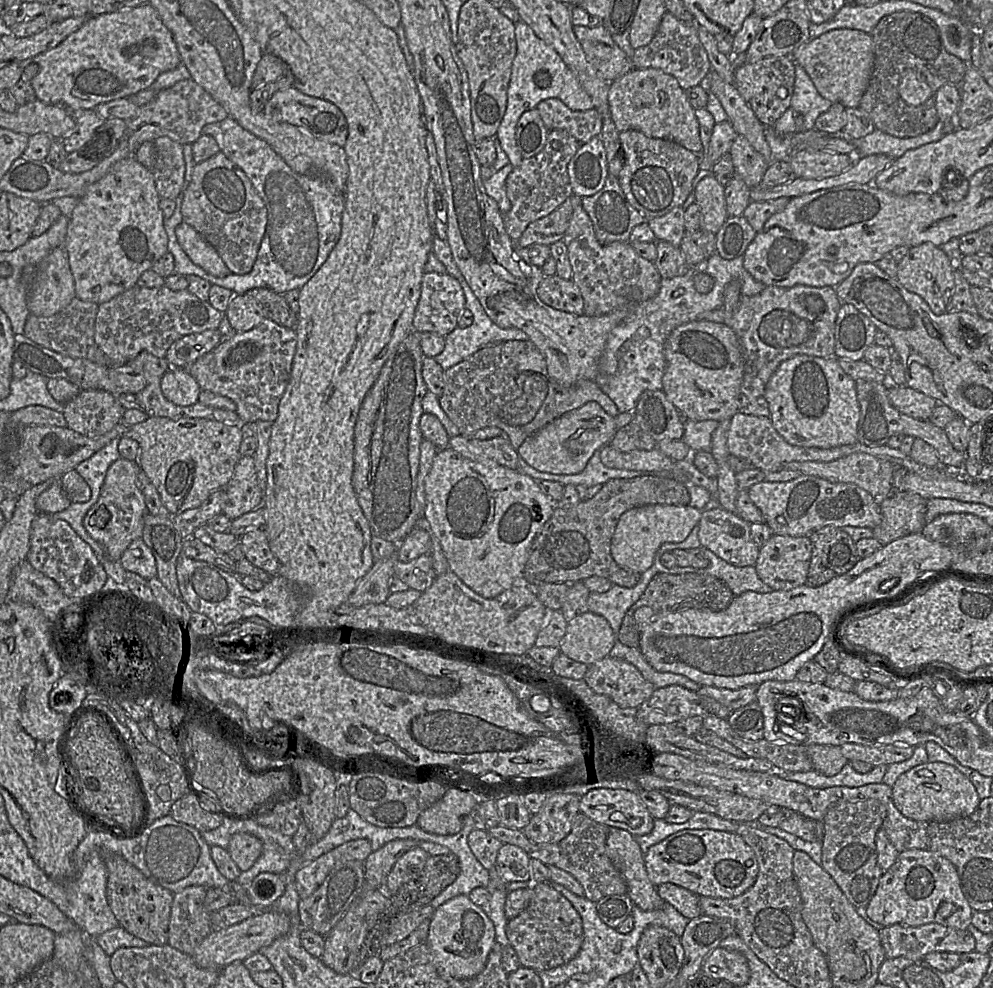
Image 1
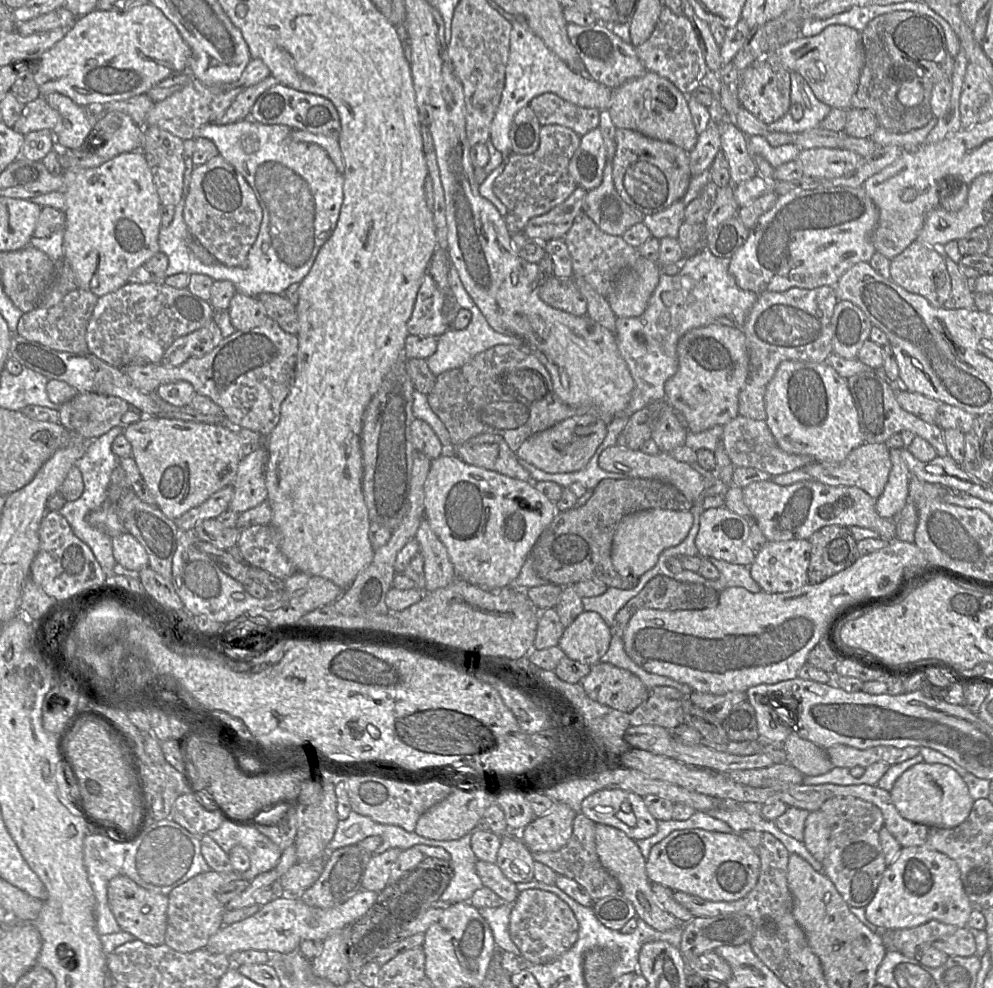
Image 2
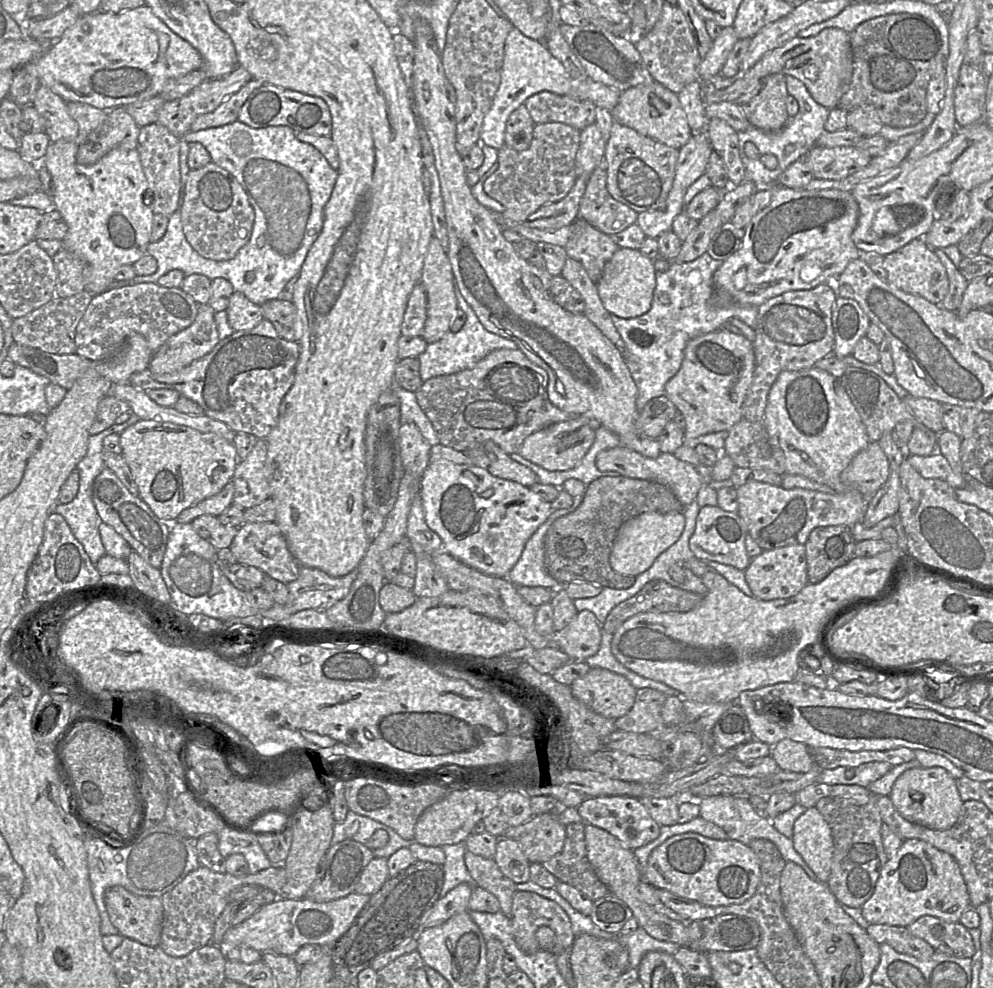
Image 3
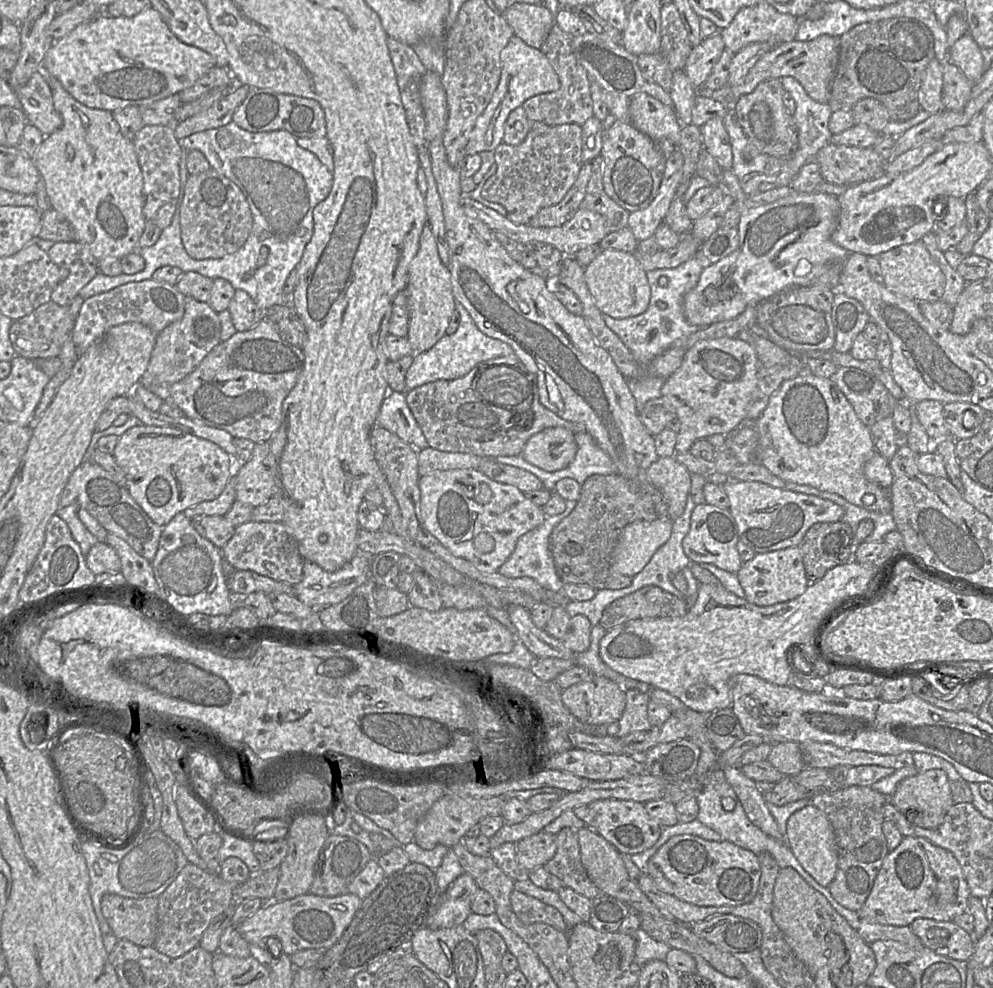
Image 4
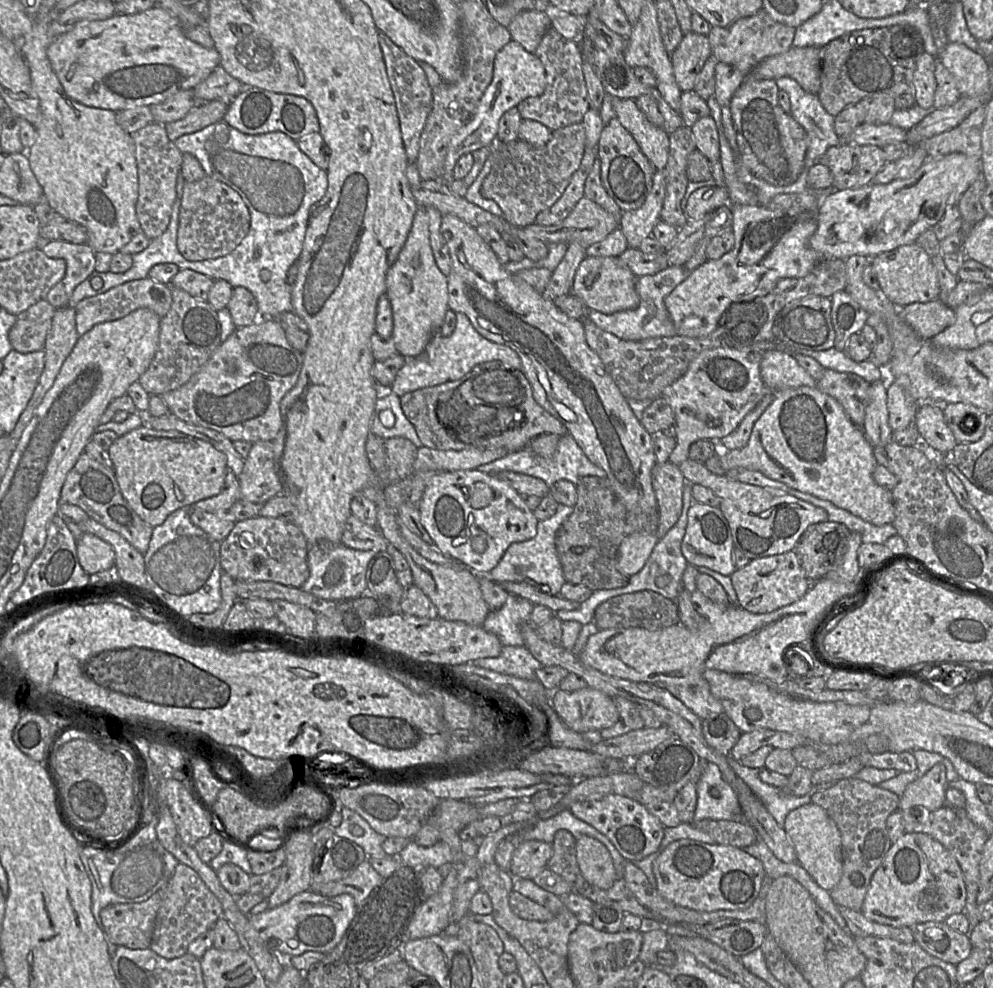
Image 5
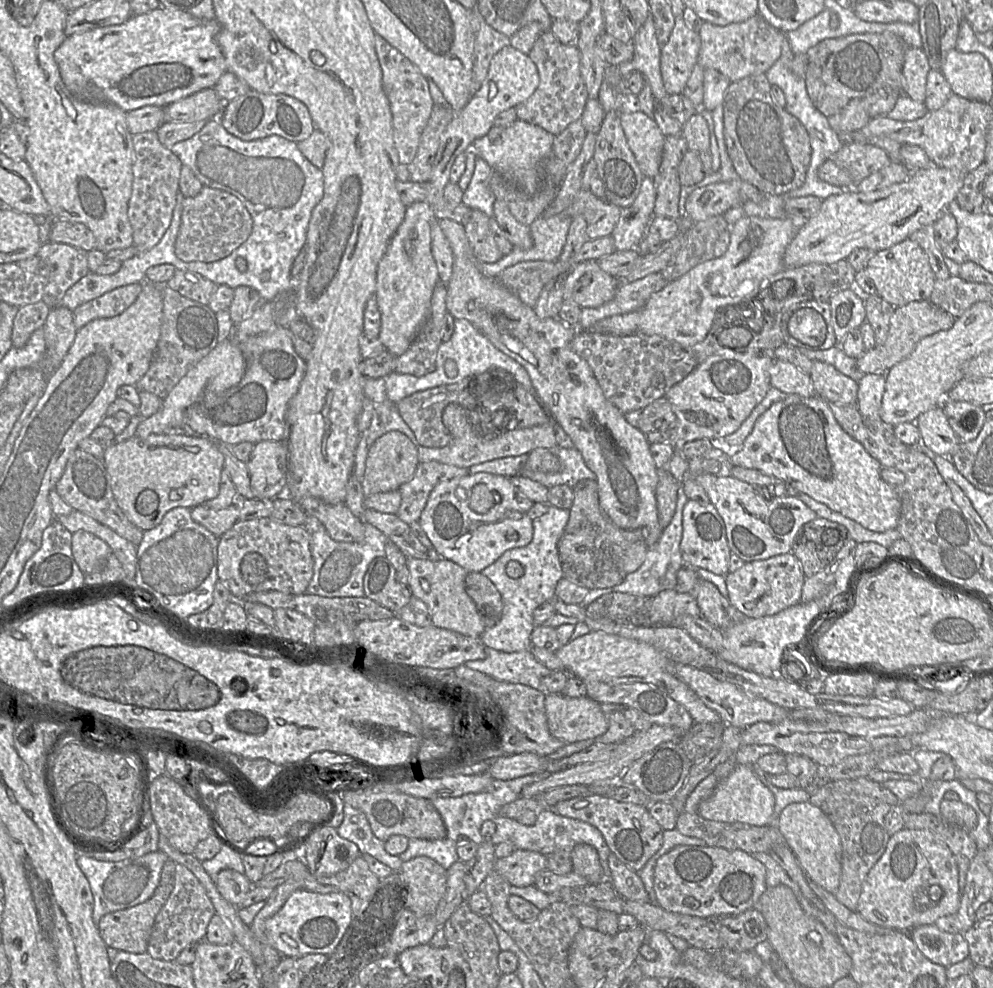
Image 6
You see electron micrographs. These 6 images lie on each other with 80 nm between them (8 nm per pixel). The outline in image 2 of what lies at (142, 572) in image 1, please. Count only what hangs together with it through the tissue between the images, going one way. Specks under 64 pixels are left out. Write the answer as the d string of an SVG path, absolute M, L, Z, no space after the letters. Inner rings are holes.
M128 532L111 539L116 563L130 570L140 571L148 566L148 556L143 546Z

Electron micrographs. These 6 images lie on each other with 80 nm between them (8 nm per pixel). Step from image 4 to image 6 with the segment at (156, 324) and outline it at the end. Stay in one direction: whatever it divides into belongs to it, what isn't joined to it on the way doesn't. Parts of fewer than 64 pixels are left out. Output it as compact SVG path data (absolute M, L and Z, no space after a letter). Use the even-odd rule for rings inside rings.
M143 283L129 284L80 305L73 311L76 329L81 329L92 320L121 314L135 302L142 288Z

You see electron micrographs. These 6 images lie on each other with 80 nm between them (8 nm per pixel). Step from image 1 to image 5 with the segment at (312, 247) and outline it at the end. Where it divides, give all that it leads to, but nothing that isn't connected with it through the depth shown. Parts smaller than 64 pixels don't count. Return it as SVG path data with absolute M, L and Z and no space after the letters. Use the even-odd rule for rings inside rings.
M224 121L184 135L174 142L183 154L189 153L197 158L207 176L230 186L241 196L251 216L248 234L226 256L197 262L188 261L177 247L181 203L179 199L175 199L166 231L151 240L146 249L132 255L131 268L124 273L94 271L74 289L69 305L75 306L85 298L102 294L126 282L147 278L150 269L157 264L173 263L180 270L190 269L213 280L225 280L233 288L247 288L257 300L261 317L276 319L283 312L293 311L292 288L286 282L287 273L302 252L310 211L326 194L327 171L318 167L300 150L296 141L282 132L249 135ZM256 251L260 251L258 258L255 258ZM263 269L271 272L271 278L267 282L263 282L260 277ZM93 277L103 280L103 286L99 290L91 286Z

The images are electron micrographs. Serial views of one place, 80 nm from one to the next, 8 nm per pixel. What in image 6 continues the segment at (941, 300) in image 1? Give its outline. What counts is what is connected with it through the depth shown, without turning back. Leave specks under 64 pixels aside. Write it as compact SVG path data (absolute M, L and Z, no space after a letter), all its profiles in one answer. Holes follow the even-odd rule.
M910 238L875 252L868 260L865 271L874 282L877 295L894 308L905 306L913 301L928 300L936 280L928 256Z

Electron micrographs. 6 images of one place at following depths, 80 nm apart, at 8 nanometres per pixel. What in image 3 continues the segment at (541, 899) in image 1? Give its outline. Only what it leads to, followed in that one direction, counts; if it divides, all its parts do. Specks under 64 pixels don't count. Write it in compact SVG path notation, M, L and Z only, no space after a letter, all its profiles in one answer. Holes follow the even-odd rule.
M515 892L512 902L511 923L513 926L513 936L517 945L521 950L529 954L538 952L540 950L535 933L541 926L550 927L556 934L554 947L552 947L552 950L550 951L554 955L557 955L563 951L570 951L576 938L572 930L569 916L565 910L556 902L534 892Z

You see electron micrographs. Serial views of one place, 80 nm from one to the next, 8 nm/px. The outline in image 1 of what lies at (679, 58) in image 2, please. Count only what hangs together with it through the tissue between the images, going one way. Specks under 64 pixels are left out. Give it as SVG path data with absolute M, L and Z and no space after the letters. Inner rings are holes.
M666 12L653 39L644 46L634 49L631 57L633 68L656 68L676 78L683 90L699 85L702 79L711 71L707 52L703 47L696 30L696 23L686 23L671 12Z

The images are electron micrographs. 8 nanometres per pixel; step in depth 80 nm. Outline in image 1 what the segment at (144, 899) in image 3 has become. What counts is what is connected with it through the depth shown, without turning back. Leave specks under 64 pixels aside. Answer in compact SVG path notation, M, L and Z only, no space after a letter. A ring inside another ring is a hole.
M107 852L104 863L108 876L107 899L119 924L127 932L151 945L166 944L175 893L147 879L138 868L119 853Z

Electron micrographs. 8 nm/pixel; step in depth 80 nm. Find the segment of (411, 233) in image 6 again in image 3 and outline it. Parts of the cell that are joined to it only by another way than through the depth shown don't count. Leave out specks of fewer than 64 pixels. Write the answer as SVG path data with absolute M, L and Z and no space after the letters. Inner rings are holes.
M433 236L429 243L428 251L425 256L420 283L427 295L427 318L421 337L432 344L439 341L447 332L455 319L457 313L457 299L454 292L454 275L452 266L447 257L445 249L439 240Z

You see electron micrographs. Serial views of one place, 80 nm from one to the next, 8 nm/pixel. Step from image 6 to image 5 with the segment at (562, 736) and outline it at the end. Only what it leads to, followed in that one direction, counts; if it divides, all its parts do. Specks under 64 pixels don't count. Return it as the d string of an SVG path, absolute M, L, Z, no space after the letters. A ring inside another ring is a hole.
M588 686L572 692L557 689L551 692L551 703L561 721L581 734L602 731L619 718L614 699Z

